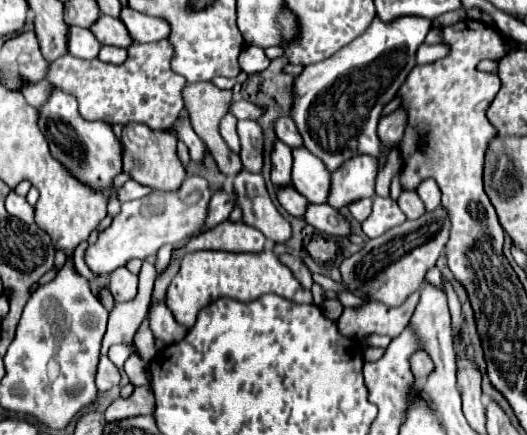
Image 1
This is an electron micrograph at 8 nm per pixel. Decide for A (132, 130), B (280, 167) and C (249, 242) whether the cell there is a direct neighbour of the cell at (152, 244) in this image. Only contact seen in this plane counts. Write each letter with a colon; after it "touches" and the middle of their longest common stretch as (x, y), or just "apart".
A: touches (172, 191)
B: apart
C: touches (195, 234)

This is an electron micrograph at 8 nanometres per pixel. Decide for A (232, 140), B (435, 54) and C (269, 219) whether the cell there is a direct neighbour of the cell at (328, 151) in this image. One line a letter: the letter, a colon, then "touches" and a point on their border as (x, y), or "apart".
A: apart
B: touches (416, 53)
C: apart

